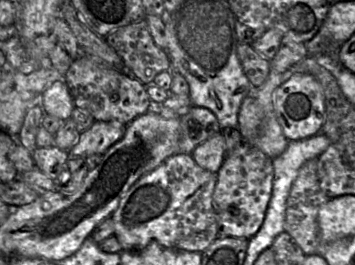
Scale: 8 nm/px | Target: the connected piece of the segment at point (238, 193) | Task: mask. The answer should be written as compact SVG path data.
M244 142L227 153L216 174L212 203L218 237L252 238L263 224L271 199L274 179L272 159L254 145Z

